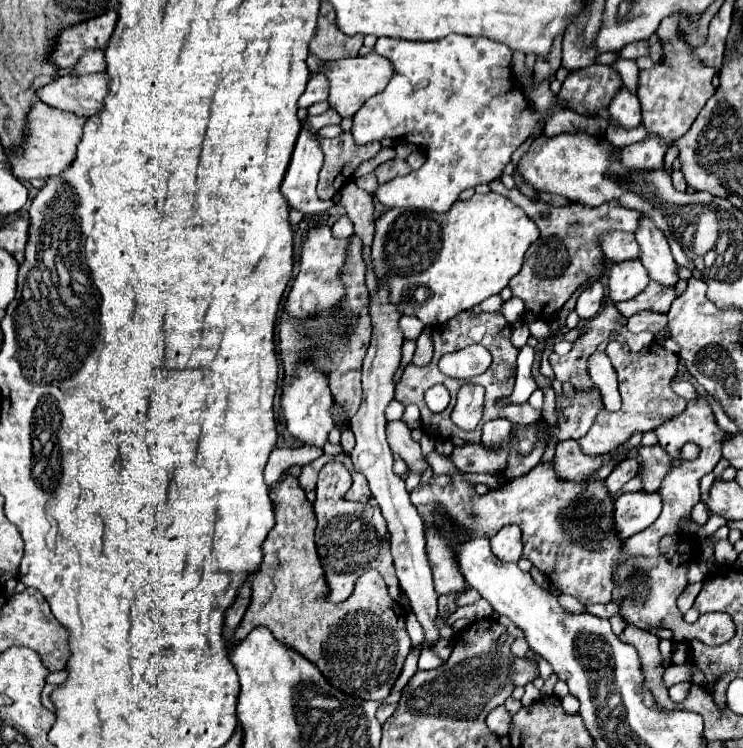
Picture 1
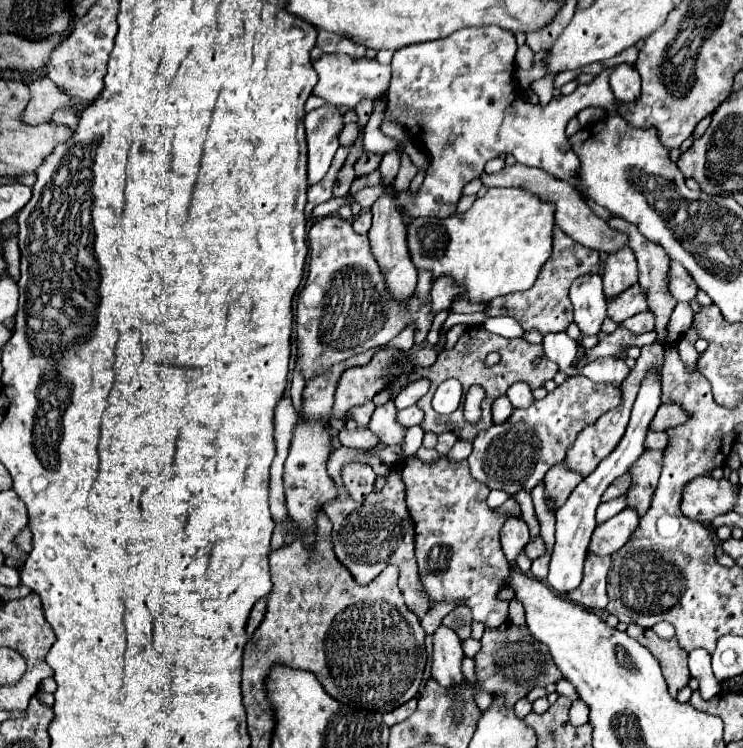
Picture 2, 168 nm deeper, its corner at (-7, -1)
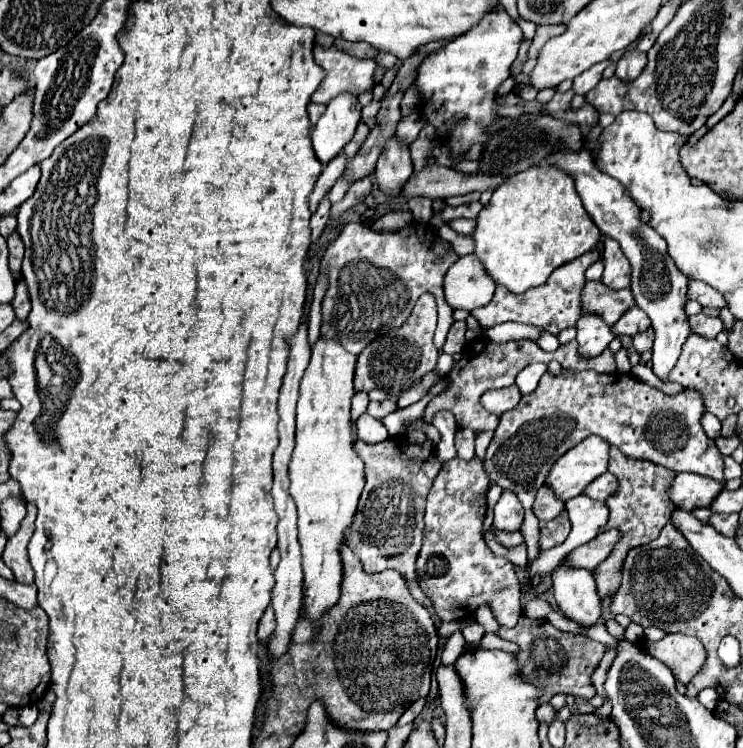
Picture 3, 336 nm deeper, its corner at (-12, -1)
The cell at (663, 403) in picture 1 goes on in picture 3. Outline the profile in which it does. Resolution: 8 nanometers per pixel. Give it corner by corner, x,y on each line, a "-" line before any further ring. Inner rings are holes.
590,435
556,461
548,473
546,485
556,491
556,497
568,501
582,495
596,477
606,473
608,461
610,443
598,435

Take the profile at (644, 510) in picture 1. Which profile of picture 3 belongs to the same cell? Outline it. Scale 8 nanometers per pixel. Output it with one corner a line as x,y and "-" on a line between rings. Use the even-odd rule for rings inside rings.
618,529
604,531
604,533
596,535
592,541
570,551
566,561
570,561
574,567
584,567
588,571
594,571
610,555
614,545
620,541
620,535
622,533

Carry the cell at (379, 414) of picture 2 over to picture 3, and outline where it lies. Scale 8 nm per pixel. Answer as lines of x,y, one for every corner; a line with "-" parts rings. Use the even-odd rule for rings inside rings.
394,399
370,401
370,405
368,405
368,413
370,413
374,419
378,419
378,421
382,421
388,413
392,413
392,411
396,411
396,409
398,409
398,405
396,405

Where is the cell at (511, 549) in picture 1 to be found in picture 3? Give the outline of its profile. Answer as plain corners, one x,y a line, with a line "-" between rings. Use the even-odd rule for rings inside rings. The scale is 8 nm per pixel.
504,491
494,507
494,527
506,533
520,531
524,521
524,509
514,493

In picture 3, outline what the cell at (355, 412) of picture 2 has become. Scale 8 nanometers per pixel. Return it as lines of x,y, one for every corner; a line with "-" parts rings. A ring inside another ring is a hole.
356,393
356,395
352,397
352,421
356,421
360,415
366,413
368,403
370,403
370,399
368,399
366,393

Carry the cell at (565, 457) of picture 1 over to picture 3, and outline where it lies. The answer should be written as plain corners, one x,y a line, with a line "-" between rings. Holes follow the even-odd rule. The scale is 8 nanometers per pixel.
544,485
544,487
540,487
538,493
536,493
536,501
534,501
532,511
534,511
534,515
536,515
538,519
550,521
550,519
558,517
558,515
564,511
564,507
566,507
566,503
564,503
562,499
558,499
556,493
554,493
548,485

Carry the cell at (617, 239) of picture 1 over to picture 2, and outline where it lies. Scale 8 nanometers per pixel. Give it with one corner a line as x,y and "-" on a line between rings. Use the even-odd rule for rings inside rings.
515,163
511,167
503,167
501,171
491,173
491,175
483,173
479,179
481,179
483,187
487,187
487,189
491,189
491,187
523,187
523,189
529,189
529,191
537,193
545,201
553,201
555,203
555,225
563,233
567,233
569,237
573,237
575,241
579,241
581,245
585,245
589,249
595,249
599,253
613,253
613,251
619,251
621,247
627,245
627,235
611,229
607,221
599,219
589,209
589,205
583,201
583,197
581,197
579,191
575,191
567,181
559,181
559,179
551,177
543,169

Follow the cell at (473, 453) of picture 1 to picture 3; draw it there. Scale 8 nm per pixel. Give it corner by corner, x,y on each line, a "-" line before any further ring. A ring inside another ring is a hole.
562,371
556,377
544,373
538,387
528,397
522,397
514,409
506,411
500,417
494,437
486,449
484,471
492,483
500,485
506,491
516,493
524,511
528,513
528,501
530,505
534,505
536,491
546,483
548,471
558,461
558,457
562,457
566,451
576,447
584,437
600,435
610,445
618,447
622,453
626,453
632,459
652,461
676,473
690,471
724,481
724,461
718,447
714,445
714,439
708,439
700,425
702,413
704,413
704,405
698,393
680,391
676,397
670,397
660,389
646,385
628,373
616,371
610,375
600,375
594,371
580,371
580,373

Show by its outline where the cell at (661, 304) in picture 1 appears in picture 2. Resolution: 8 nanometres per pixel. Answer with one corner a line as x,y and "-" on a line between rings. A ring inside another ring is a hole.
631,285
631,289
619,293
619,297
607,299
607,317
615,323
623,323
625,319
633,317
647,309
647,297
643,295
639,285

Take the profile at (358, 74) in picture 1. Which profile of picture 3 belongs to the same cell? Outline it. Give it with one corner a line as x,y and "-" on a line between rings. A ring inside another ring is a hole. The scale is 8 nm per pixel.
314,47
316,63
326,71
322,85
312,95
314,103
330,103
340,93
360,95
374,87
378,63
372,59
356,59
336,47

